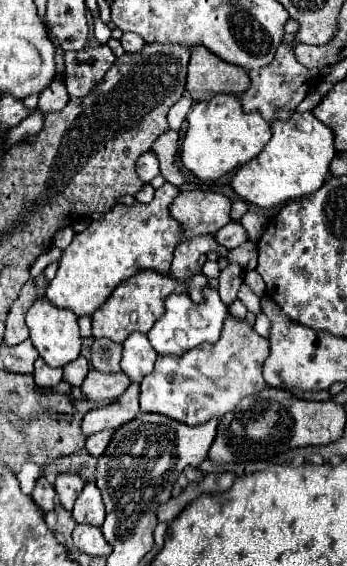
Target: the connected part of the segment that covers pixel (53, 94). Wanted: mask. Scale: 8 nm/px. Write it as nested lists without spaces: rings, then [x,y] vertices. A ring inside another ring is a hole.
[[[53,79],[53,83],[39,97],[39,111],[61,111],[69,101],[69,93],[63,81]]]

